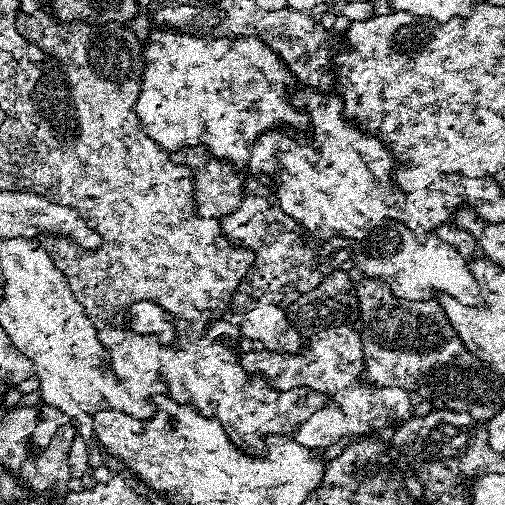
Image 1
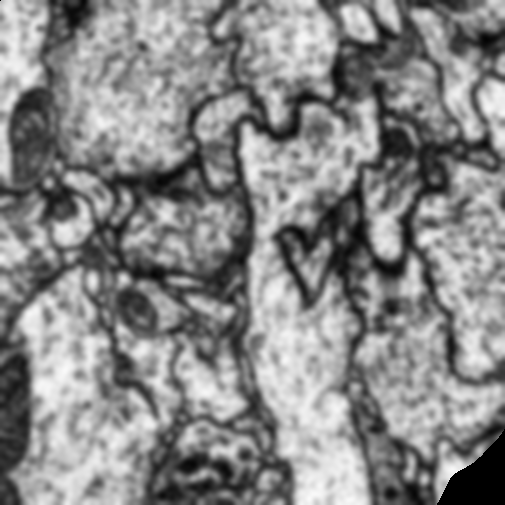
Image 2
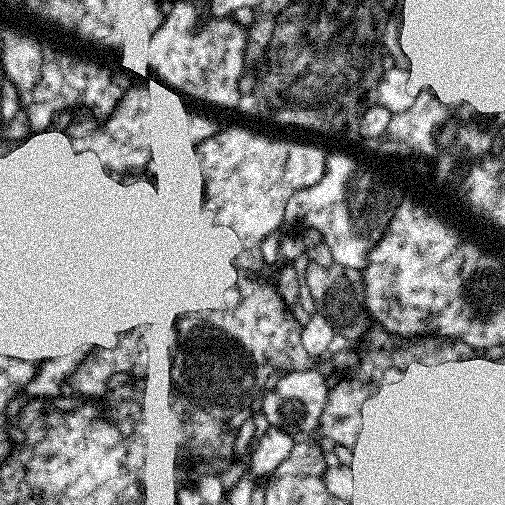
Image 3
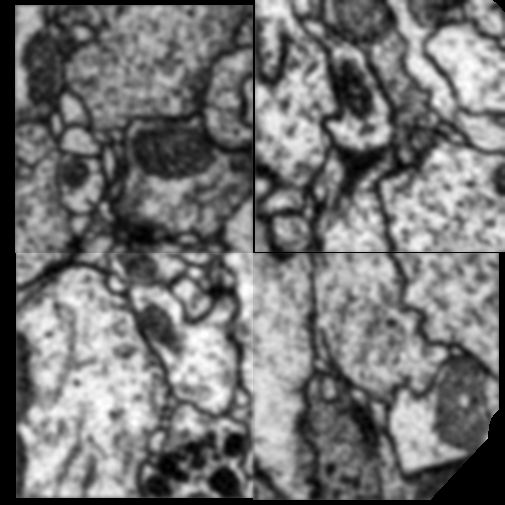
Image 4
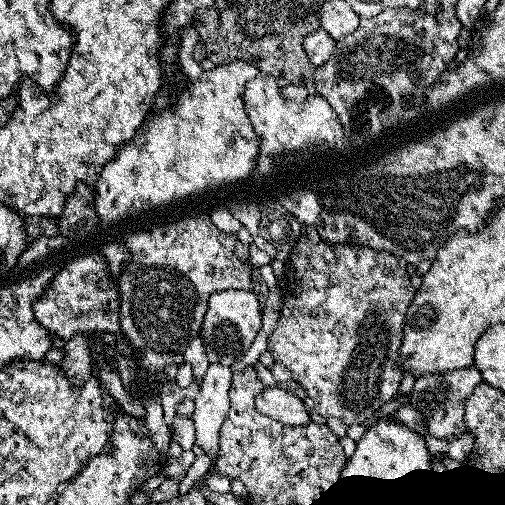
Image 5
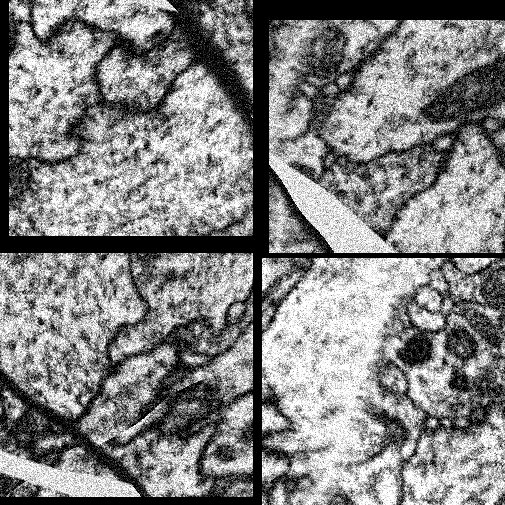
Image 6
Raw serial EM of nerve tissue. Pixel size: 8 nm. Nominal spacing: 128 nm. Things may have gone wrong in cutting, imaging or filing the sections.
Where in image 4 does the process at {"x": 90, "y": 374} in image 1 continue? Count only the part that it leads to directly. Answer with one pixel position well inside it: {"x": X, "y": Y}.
{"x": 21, "y": 69}

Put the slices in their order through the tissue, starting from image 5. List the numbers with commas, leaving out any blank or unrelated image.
5, 3, 4, 2, 6, 1

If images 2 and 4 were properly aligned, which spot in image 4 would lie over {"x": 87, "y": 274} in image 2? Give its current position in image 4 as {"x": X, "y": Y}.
{"x": 92, "y": 244}

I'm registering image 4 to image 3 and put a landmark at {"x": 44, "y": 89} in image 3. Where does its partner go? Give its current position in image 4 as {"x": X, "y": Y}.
{"x": 446, "y": 164}

